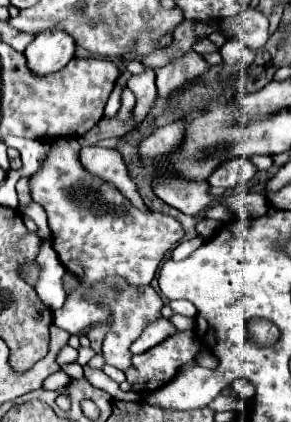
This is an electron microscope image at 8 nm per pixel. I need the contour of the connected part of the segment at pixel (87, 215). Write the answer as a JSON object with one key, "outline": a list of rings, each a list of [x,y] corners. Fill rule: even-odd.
{"outline":[[[72,137],[54,141],[46,161],[30,177],[30,195],[48,215],[52,247],[62,265],[80,279],[78,291],[68,295],[64,307],[52,313],[54,325],[72,335],[80,335],[88,327],[108,321],[110,313],[106,307],[94,305],[84,297],[92,283],[108,275],[122,275],[128,283],[148,285],[154,279],[164,253],[184,237],[182,225],[174,217],[156,211],[144,213],[124,199],[114,185],[90,175],[82,167],[78,151],[80,143]]]}

